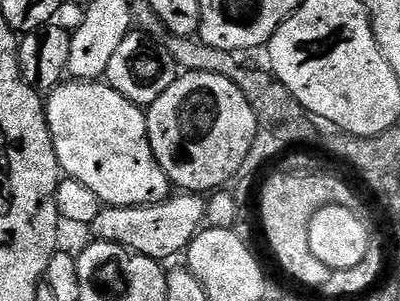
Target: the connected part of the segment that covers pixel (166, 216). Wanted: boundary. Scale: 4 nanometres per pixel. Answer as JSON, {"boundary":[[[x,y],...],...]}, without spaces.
{"boundary":[[[186,191],[166,197],[156,205],[141,207],[117,207],[108,205],[100,208],[97,219],[89,227],[90,236],[96,241],[117,243],[134,253],[145,255],[160,263],[184,252],[200,229],[204,228],[207,206],[202,196]]]}

